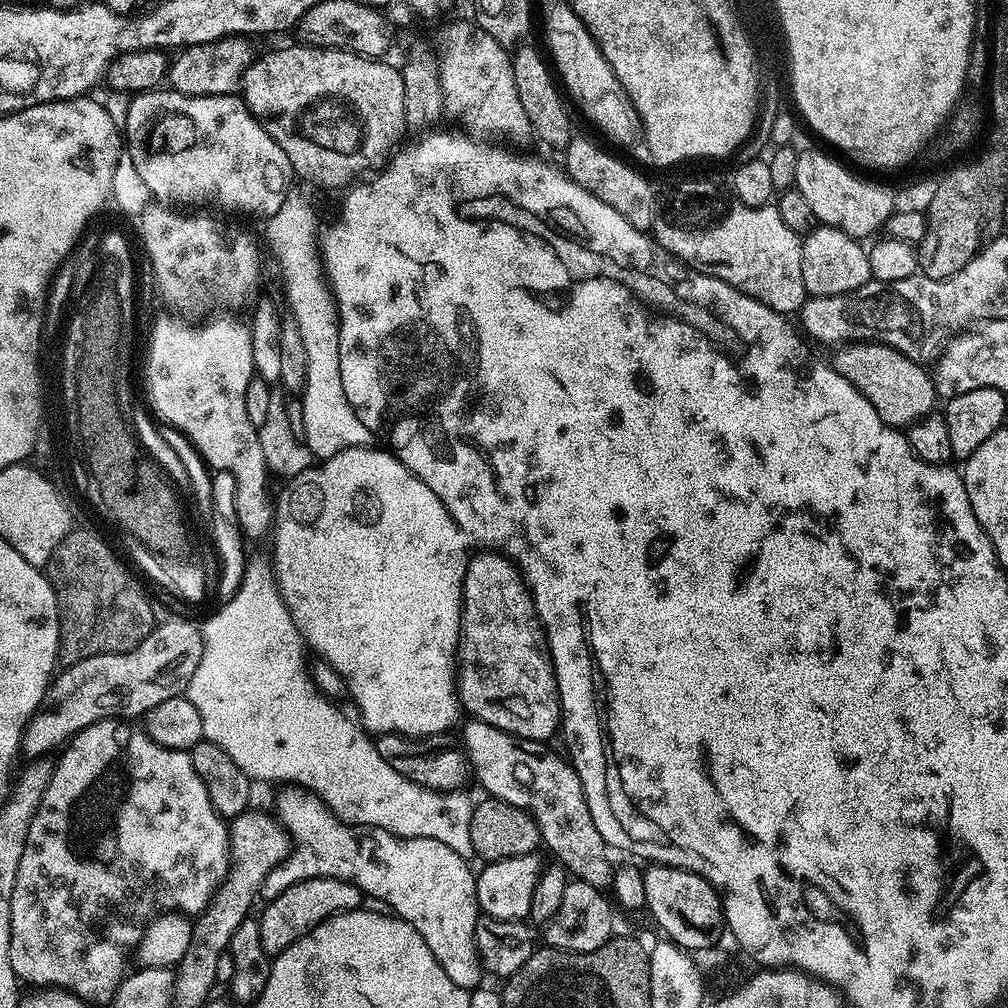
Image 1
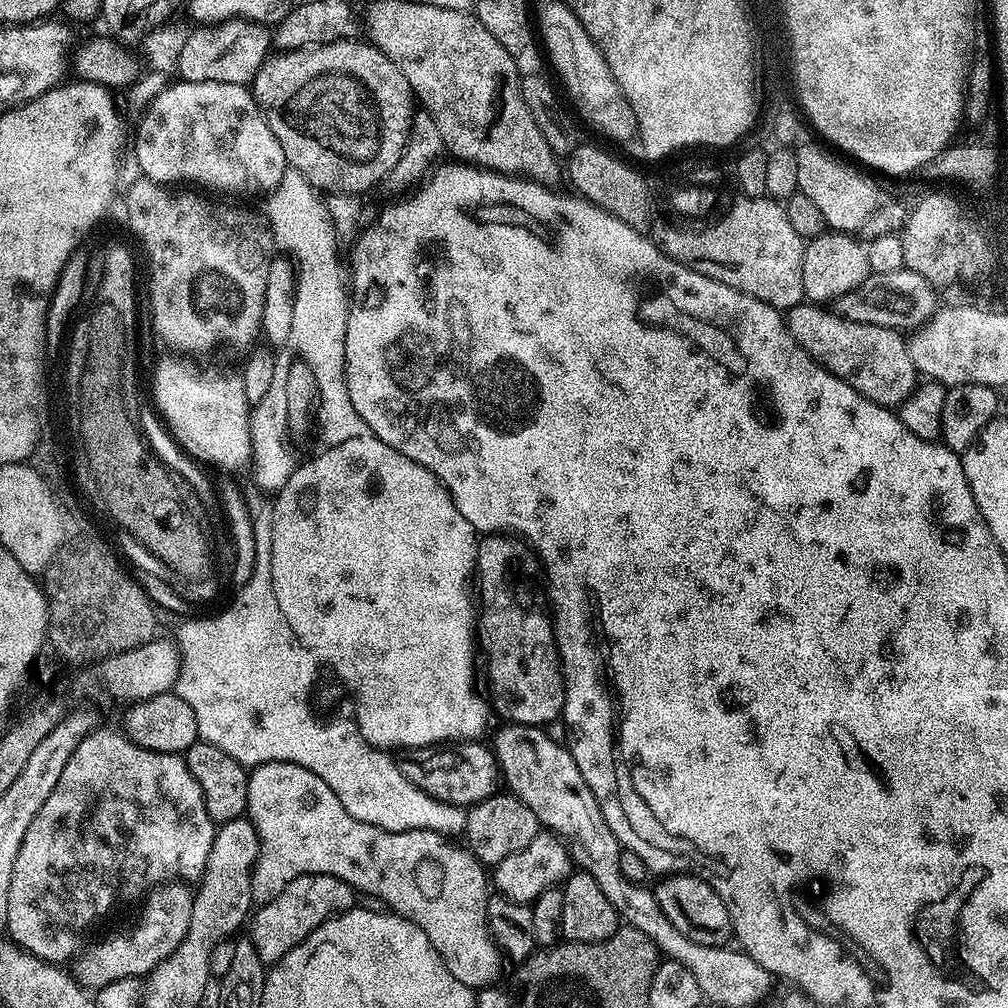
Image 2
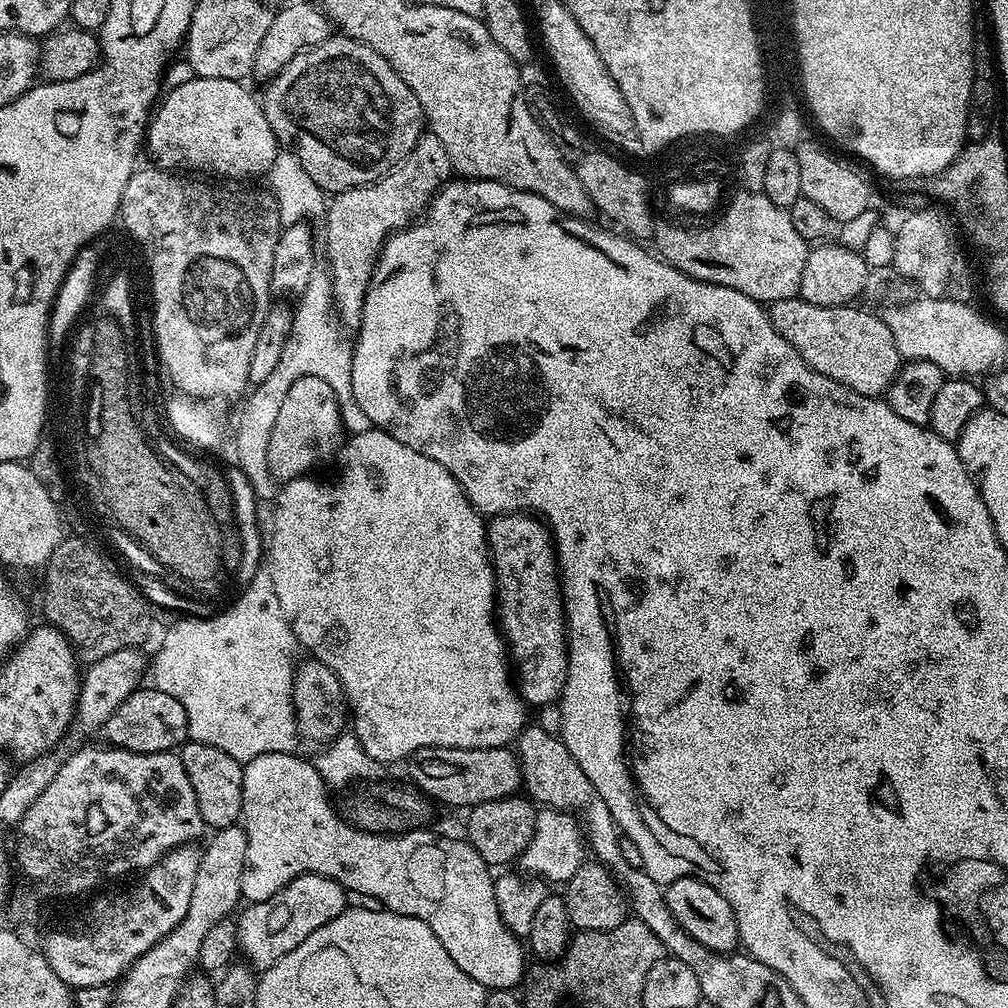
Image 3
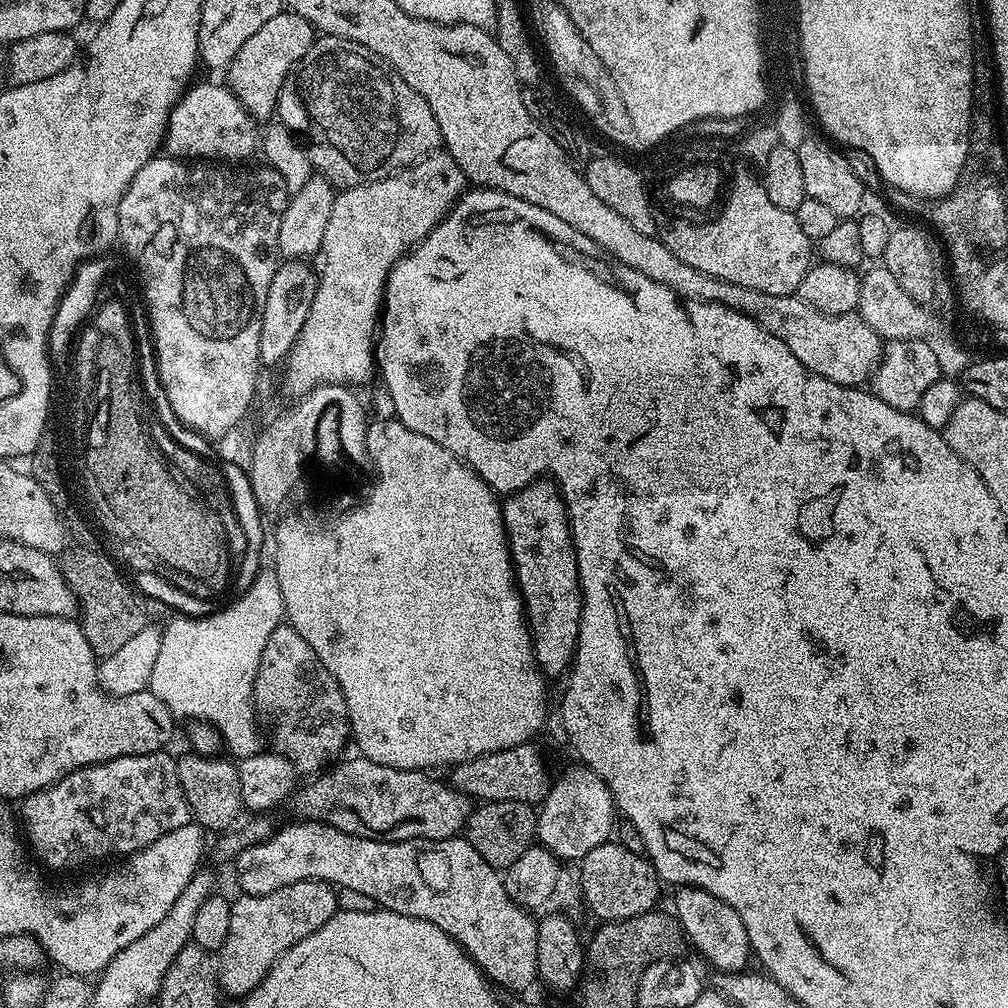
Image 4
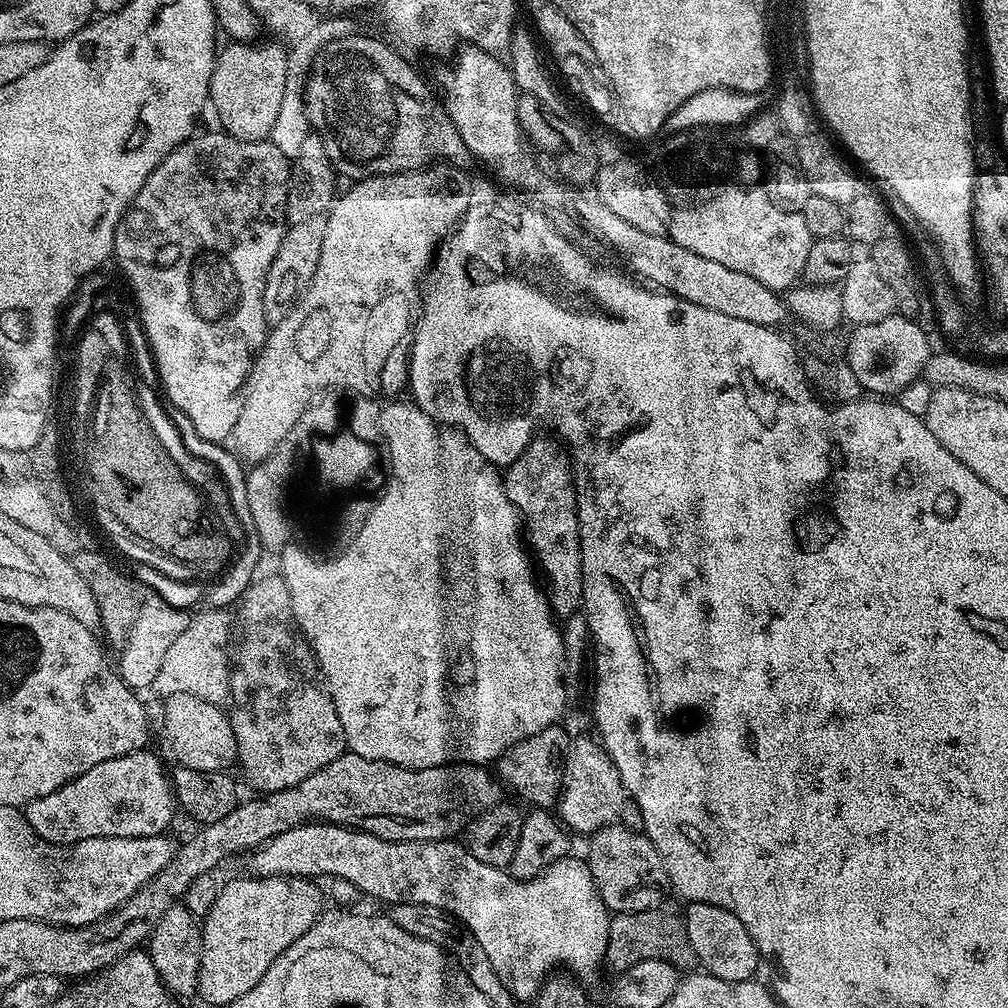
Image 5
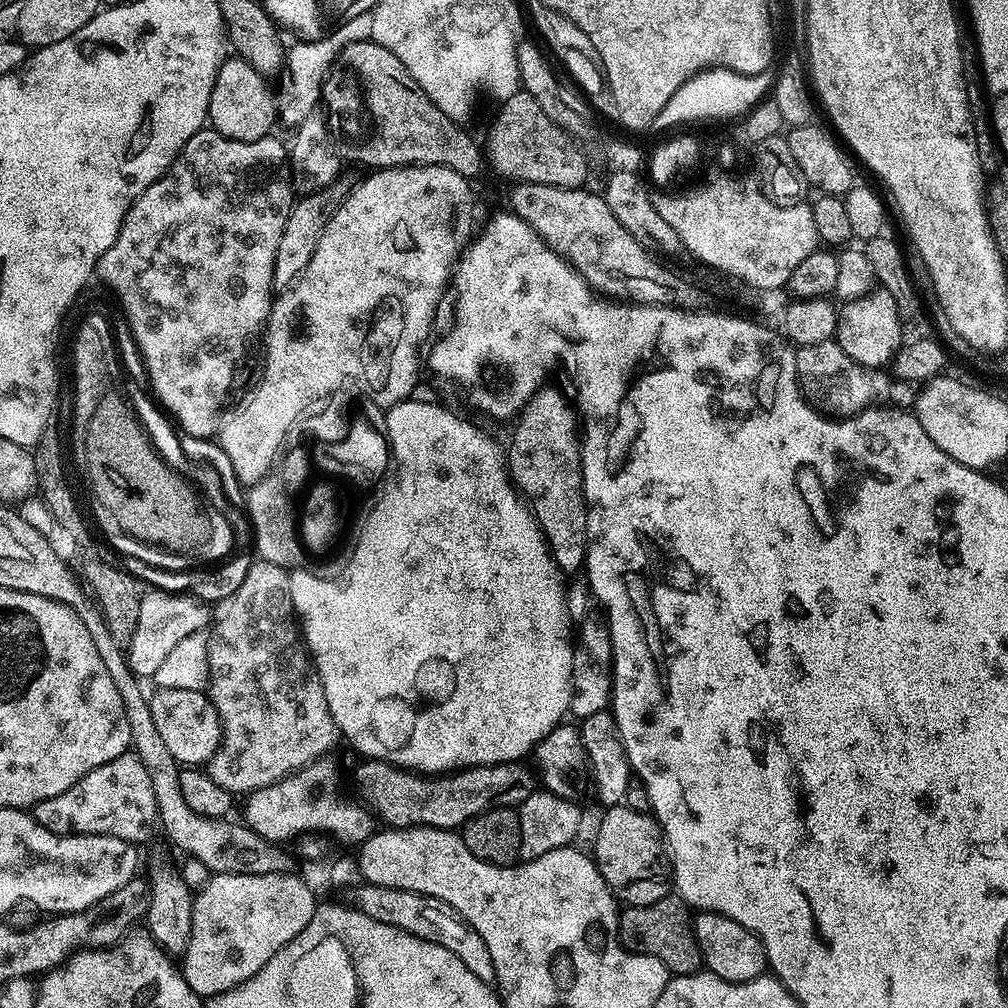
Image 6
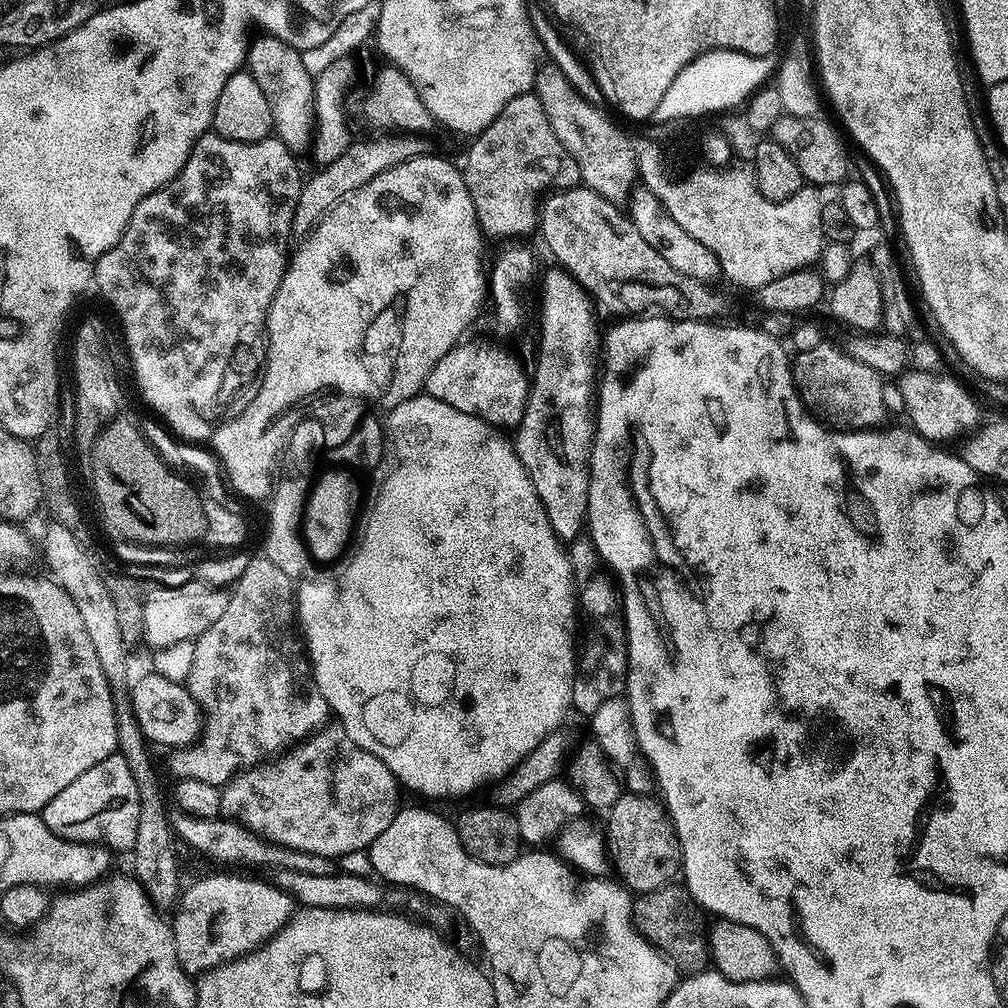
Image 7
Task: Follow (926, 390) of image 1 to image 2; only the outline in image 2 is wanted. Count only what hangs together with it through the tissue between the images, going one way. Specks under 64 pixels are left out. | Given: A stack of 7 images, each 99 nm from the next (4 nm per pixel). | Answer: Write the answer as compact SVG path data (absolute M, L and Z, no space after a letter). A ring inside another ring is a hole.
M802 302L787 309L786 326L817 364L858 390L858 394L870 402L893 410L907 403L918 387L918 373L908 349L909 341L903 340L897 329L845 320L829 312L811 302Z

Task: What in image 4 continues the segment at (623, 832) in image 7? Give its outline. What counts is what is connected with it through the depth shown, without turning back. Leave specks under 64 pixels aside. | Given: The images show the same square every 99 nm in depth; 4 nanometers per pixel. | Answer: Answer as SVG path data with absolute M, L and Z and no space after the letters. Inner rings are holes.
M609 842L602 846L594 846L590 854L579 861L580 892L584 895L584 904L597 916L597 921L611 922L634 918L638 914L646 914L657 907L660 900L662 881L657 876L652 861L630 854L618 842Z

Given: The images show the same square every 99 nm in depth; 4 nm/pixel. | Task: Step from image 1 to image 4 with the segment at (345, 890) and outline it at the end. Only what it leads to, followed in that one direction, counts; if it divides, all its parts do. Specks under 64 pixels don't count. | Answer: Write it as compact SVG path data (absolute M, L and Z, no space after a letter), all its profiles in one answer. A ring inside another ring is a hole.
M299 880L265 896L237 897L231 901L229 933L218 951L218 984L232 998L247 997L282 953L314 934L318 926L326 926L338 910L337 889L322 880Z

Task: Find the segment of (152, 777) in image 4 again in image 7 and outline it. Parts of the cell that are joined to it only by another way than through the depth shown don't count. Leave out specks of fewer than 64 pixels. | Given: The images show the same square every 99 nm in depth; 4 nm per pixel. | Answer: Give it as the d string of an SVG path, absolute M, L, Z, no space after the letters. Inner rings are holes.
M114 754L98 766L90 766L66 790L54 794L50 802L43 810L43 818L46 826L55 836L61 836L64 840L76 840L79 844L98 844L109 850L127 853L134 846L134 837L138 834L138 786L134 786L134 774L130 774L130 766L126 766L126 758Z

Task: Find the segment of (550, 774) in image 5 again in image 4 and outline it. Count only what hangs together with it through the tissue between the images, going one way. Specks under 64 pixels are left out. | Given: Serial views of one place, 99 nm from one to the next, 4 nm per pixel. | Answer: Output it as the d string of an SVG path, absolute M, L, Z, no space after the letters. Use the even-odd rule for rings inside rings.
M532 742L519 744L473 760L463 760L451 769L450 783L465 796L480 802L505 800L539 806L548 796L550 775L548 776L548 768L544 765L543 754L534 745Z

